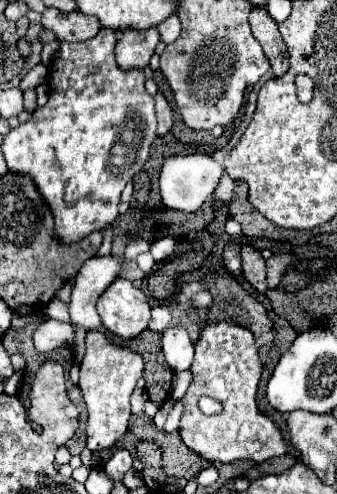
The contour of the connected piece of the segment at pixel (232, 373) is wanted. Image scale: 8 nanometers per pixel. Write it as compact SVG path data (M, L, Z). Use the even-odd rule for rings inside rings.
M202 323L200 339L194 349L192 373L194 379L184 395L184 415L180 421L180 437L194 453L208 461L232 463L238 459L250 459L262 463L266 459L286 453L284 439L278 427L258 411L256 389L262 375L262 363L256 351L254 337L248 329L230 323ZM208 395L222 403L222 411L216 415L204 415L198 409L198 397Z

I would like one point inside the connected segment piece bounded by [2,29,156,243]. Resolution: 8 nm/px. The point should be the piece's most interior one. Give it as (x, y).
(94, 134)

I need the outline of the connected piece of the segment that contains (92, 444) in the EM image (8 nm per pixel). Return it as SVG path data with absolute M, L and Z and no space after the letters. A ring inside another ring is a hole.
M92 331L86 335L86 355L80 363L80 383L84 403L88 409L86 423L86 445L90 451L102 451L112 447L128 429L130 419L130 395L142 377L144 361L138 353L128 347L114 345L106 339L102 331Z

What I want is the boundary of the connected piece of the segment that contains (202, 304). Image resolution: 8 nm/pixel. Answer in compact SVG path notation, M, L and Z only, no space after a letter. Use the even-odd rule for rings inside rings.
M207 290L196 293L196 295L190 299L190 307L194 307L194 309L208 308L211 303L212 295Z

